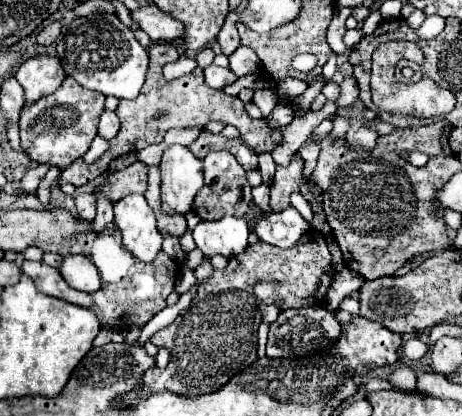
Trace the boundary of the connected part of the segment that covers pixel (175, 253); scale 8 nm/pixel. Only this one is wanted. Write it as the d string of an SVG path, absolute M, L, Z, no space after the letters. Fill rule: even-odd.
M169 235L163 237L162 250L178 263L182 263L186 256L186 253L181 249L178 238Z

